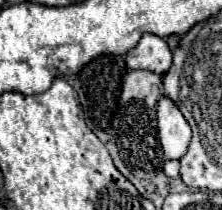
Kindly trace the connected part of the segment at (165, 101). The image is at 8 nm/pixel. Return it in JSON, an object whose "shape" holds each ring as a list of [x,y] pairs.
{"shape":[[[163,96],[157,104],[157,128],[165,158],[181,158],[191,140],[191,126],[169,96]]]}

